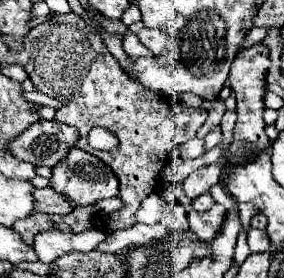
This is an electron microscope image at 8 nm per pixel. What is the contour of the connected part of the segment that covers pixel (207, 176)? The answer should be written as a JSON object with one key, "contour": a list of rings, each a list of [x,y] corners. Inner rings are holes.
{"contour":[[[211,164],[211,166],[205,166],[205,168],[199,168],[199,170],[191,172],[183,180],[185,196],[193,200],[193,198],[209,192],[209,188],[219,182],[219,176],[221,176],[221,168],[217,164]]]}

